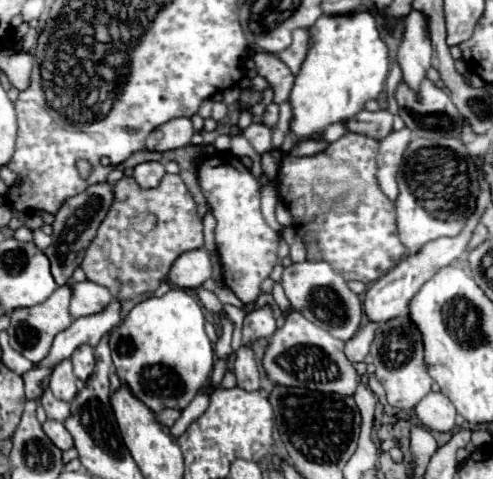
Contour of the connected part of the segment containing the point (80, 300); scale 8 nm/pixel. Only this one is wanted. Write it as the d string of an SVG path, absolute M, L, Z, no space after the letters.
M82 281L72 285L72 303L70 303L72 317L94 315L98 311L104 311L110 303L112 303L112 293L98 283Z

